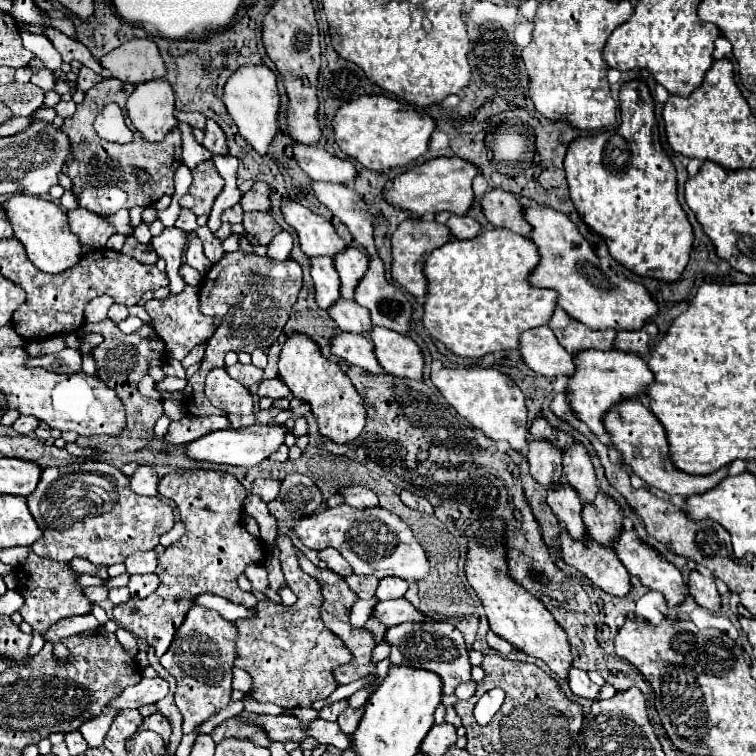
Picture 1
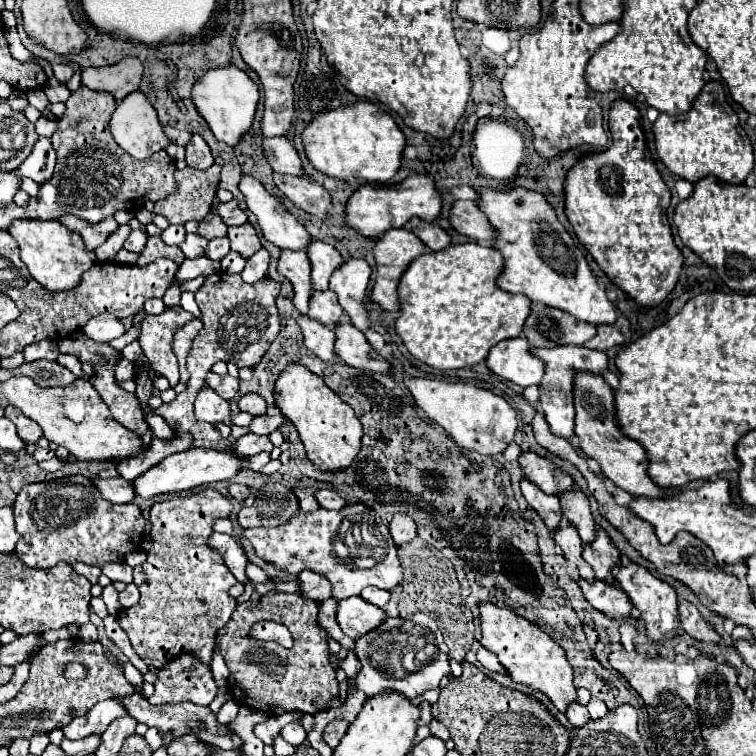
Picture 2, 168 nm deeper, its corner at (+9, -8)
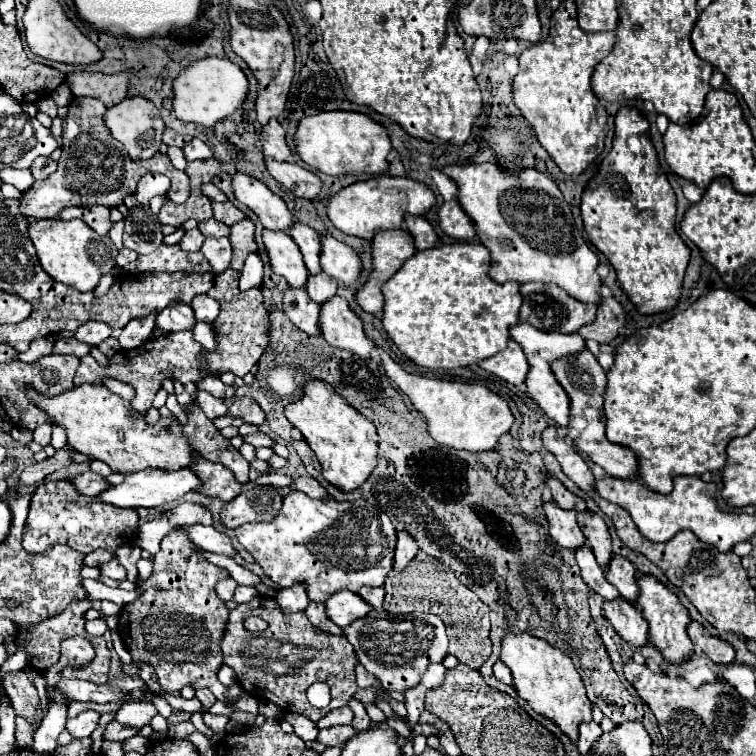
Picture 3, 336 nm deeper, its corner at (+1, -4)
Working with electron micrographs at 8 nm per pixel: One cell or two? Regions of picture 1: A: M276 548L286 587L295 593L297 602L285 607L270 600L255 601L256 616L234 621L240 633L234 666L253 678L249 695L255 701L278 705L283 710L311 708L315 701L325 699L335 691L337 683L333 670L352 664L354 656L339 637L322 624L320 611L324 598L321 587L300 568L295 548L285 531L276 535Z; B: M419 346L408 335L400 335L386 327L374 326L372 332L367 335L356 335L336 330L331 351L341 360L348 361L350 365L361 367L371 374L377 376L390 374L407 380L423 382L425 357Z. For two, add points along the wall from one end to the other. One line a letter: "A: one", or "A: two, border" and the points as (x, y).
A: one
B: two, border (367, 334), (372, 340), (374, 355), (386, 373)

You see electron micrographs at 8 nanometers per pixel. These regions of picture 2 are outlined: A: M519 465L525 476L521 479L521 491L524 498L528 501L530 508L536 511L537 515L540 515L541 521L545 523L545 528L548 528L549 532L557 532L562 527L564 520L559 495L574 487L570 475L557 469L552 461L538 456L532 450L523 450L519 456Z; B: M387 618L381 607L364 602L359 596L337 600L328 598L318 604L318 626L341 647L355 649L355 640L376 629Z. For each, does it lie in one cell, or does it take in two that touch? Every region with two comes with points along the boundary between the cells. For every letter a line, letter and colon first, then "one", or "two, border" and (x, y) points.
A: two, border (524, 478), (533, 482), (547, 494), (558, 496)
B: two, border (337, 600), (335, 621), (340, 630), (354, 640)

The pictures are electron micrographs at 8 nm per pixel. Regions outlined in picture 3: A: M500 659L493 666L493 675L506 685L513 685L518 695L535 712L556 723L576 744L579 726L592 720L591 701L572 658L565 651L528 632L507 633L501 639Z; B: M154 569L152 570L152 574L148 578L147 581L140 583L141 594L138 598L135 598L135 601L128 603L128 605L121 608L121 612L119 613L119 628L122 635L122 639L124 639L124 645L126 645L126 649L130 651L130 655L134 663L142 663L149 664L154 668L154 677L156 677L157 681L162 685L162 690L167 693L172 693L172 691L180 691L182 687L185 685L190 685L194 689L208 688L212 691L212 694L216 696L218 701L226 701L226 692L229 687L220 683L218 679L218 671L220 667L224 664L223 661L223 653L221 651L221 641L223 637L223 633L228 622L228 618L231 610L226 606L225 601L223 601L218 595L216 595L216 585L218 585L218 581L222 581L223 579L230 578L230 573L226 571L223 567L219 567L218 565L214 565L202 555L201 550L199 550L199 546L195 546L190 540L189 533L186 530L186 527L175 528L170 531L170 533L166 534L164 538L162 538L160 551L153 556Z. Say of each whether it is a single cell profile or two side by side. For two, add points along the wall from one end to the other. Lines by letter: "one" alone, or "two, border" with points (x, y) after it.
A: two, border (500, 658), (509, 668), (513, 684)
B: one

